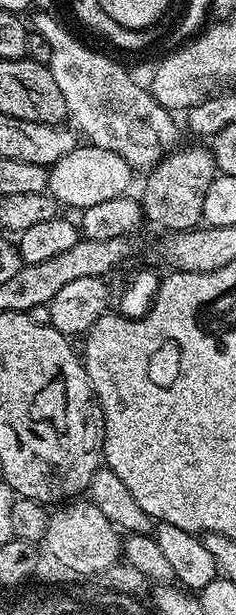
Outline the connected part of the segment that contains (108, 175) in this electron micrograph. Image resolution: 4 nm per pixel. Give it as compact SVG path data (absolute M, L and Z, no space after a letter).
M90 143L76 144L65 159L57 159L57 163L50 166L47 174L47 187L52 197L60 206L67 205L74 211L82 211L94 207L96 203L106 203L108 199L117 199L128 192L131 185L133 170L117 151L107 151L105 147L97 147Z

